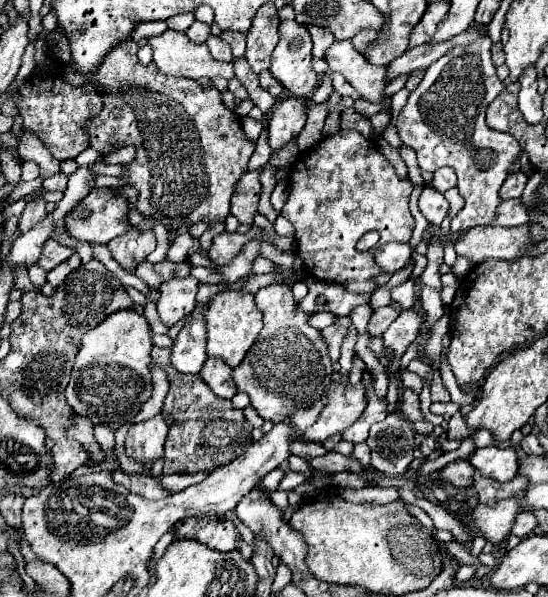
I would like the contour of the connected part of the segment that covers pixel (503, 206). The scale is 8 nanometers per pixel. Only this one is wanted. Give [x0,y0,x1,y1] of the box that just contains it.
[494,199,530,227]

